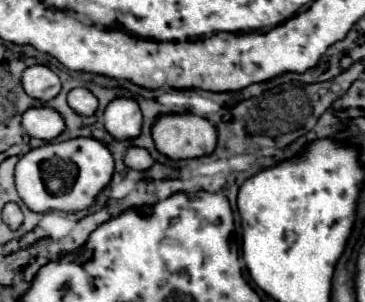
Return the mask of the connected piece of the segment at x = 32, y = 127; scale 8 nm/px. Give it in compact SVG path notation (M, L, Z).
M30 108L22 116L22 126L28 136L52 142L66 128L62 116L52 108Z

